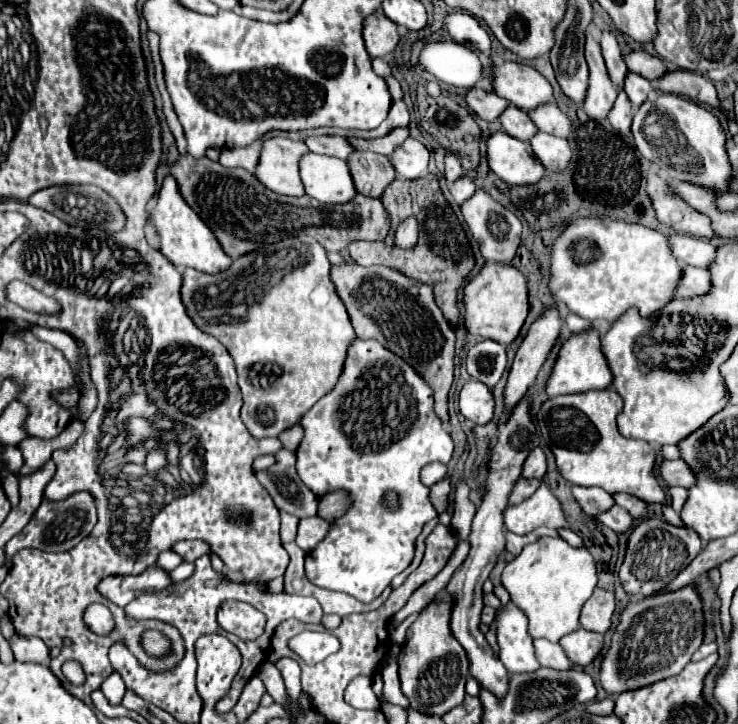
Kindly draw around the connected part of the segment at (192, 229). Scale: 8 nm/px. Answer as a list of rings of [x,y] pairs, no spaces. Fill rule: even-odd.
[[[167,175],[159,187],[157,203],[153,211],[149,213],[149,221],[155,225],[159,233],[159,251],[179,269],[193,267],[203,273],[221,273],[231,265],[231,257],[227,257],[215,239],[213,231],[199,219],[199,215],[185,203],[185,199],[179,193],[177,181]]]

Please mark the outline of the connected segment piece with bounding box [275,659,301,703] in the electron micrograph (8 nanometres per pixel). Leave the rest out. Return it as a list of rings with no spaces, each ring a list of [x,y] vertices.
[[[279,659],[279,663],[275,663],[275,667],[281,671],[285,685],[287,685],[287,693],[291,697],[293,703],[297,703],[297,697],[301,693],[301,685],[299,685],[299,663],[293,659]]]

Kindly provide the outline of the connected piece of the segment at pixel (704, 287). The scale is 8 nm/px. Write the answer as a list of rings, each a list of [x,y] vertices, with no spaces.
[[[683,267],[683,279],[675,289],[675,297],[693,297],[709,291],[709,273],[699,267]]]

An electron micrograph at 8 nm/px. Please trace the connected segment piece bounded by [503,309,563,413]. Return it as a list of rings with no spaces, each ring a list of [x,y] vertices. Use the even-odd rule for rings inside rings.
[[[555,309],[545,311],[543,317],[531,325],[527,337],[523,339],[515,355],[515,361],[511,365],[509,379],[503,391],[505,413],[509,413],[527,395],[527,389],[535,381],[539,367],[543,365],[543,361],[547,359],[549,351],[555,345],[561,325],[563,325],[563,319]]]

